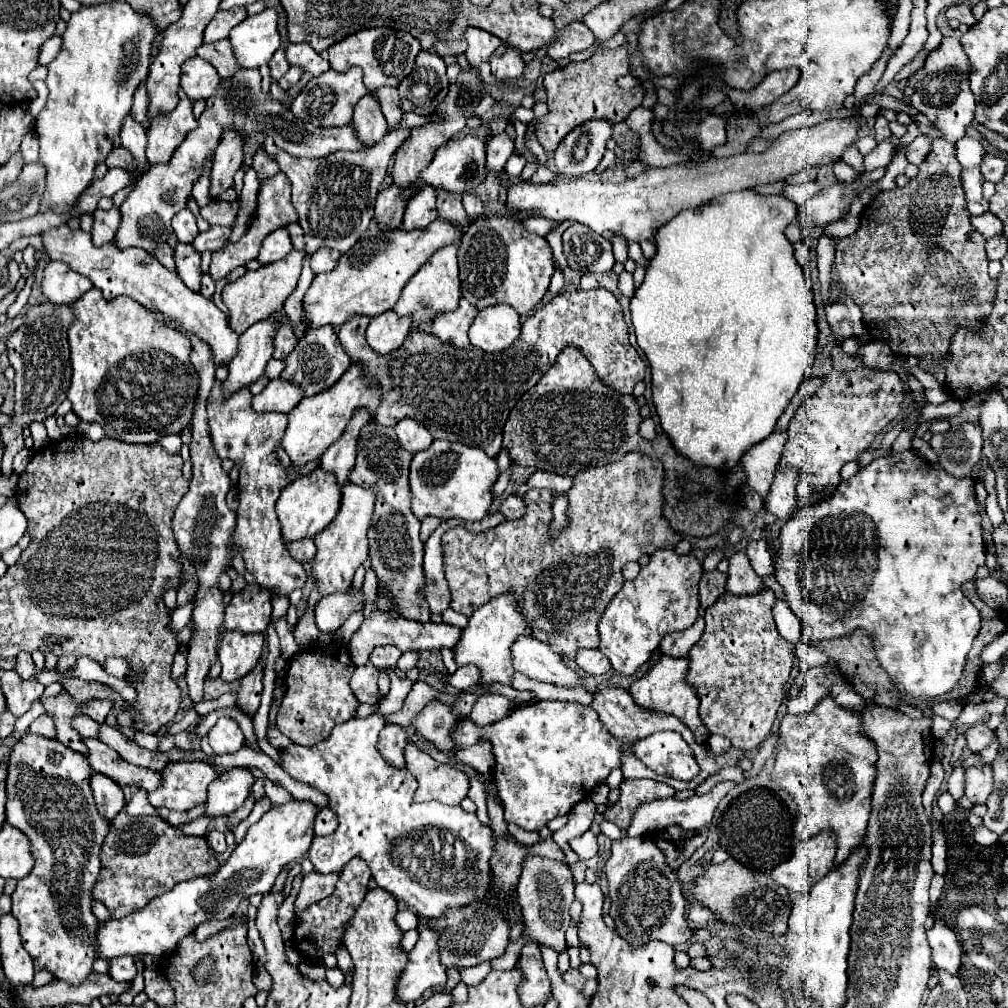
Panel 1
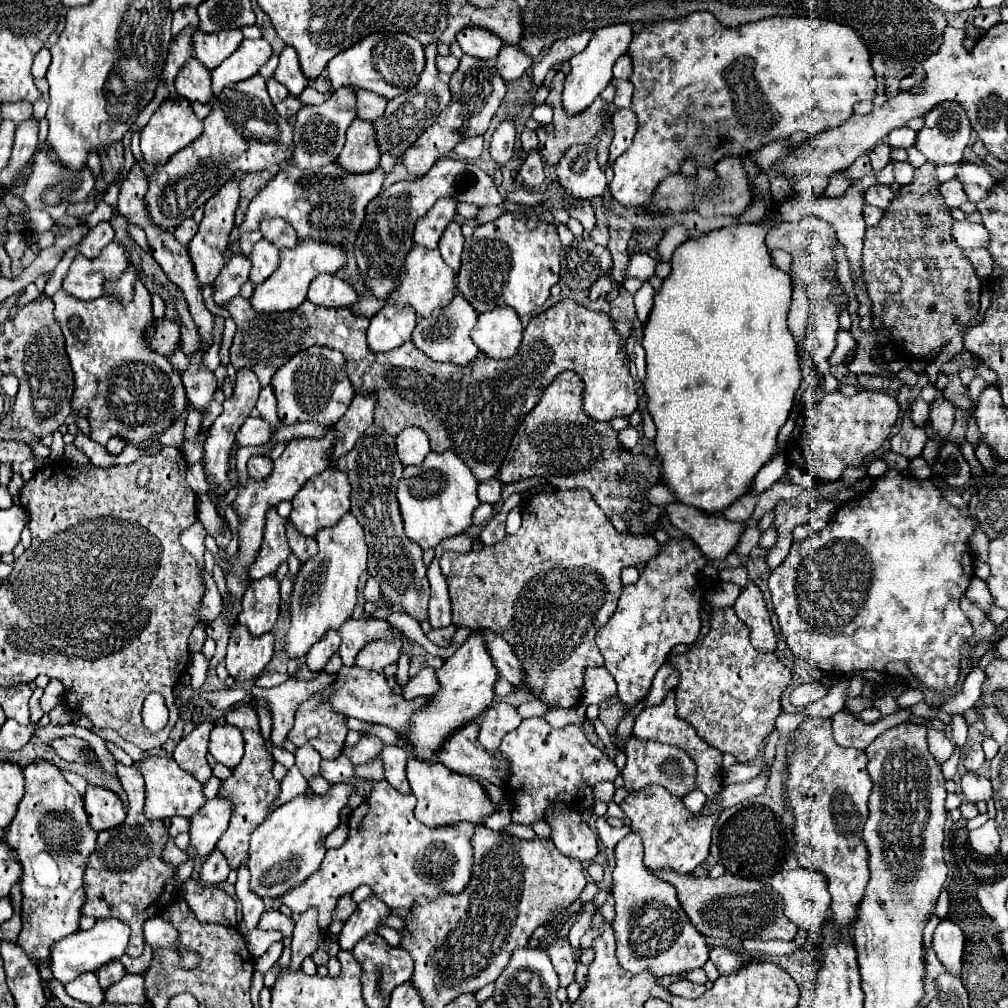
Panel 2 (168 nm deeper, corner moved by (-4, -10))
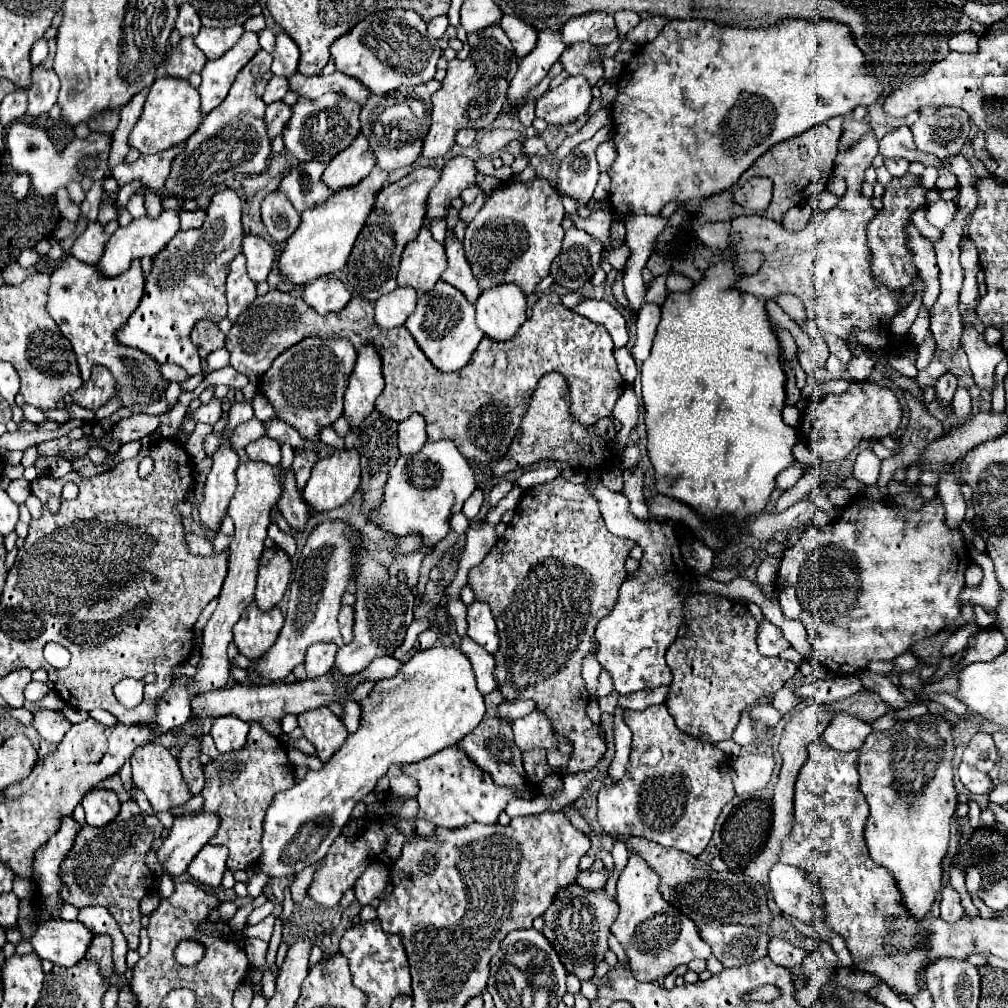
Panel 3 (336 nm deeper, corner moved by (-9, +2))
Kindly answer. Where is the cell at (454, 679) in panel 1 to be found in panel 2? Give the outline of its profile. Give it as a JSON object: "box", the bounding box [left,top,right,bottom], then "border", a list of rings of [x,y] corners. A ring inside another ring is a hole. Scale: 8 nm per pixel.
{"box":[403,668,439,700],"border":[[[423,668],[415,678],[409,678],[403,688],[403,698],[411,700],[415,696],[433,696],[439,690],[439,680],[435,680],[435,668]]]}

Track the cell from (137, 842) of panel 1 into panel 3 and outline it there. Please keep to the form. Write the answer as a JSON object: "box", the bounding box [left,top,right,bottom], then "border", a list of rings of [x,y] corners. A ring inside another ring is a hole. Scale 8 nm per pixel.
{"box":[60,800,164,948],"border":[[[134,800],[122,804],[120,814],[102,828],[84,826],[68,852],[64,864],[60,864],[60,878],[64,880],[64,888],[60,888],[60,898],[70,902],[76,908],[82,906],[104,906],[110,916],[120,926],[128,948],[138,948],[140,934],[140,898],[154,890],[154,876],[144,864],[146,852],[150,850],[150,842],[160,838],[164,826],[154,816],[144,816]]]}

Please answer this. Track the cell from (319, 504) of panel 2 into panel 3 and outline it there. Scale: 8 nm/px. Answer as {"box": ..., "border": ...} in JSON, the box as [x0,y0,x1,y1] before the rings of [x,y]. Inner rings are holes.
{"box":[304,450,360,512],"border":[[[336,450],[320,458],[304,488],[304,500],[314,512],[334,510],[346,504],[360,484],[360,454],[352,450]]]}

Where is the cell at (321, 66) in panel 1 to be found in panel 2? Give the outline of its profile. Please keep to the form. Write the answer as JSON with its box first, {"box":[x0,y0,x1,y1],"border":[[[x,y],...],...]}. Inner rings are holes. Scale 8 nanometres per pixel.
{"box":[273,46,309,96],"border":[[[289,46],[281,52],[281,56],[279,56],[279,66],[277,66],[277,70],[275,70],[273,76],[275,76],[291,94],[295,94],[295,96],[299,96],[299,94],[305,90],[307,82],[309,82],[309,78],[301,72],[301,66],[299,66],[299,58],[297,58],[295,48],[289,48]]]}

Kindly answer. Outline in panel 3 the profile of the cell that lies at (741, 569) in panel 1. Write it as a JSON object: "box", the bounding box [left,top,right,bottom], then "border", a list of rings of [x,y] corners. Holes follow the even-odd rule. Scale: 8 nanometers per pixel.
{"box":[758,620,790,656],"border":[[[762,620],[758,624],[758,650],[764,656],[778,656],[786,648],[790,648],[790,642],[782,636],[782,630],[768,620]]]}

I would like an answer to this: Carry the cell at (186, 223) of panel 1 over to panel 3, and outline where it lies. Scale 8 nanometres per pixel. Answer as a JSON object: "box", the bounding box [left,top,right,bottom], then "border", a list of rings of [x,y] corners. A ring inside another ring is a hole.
{"box":[180,208,206,230],"border":[[[198,208],[194,212],[180,212],[180,226],[182,226],[182,230],[200,228],[204,224],[204,216],[206,216],[204,208]]]}

